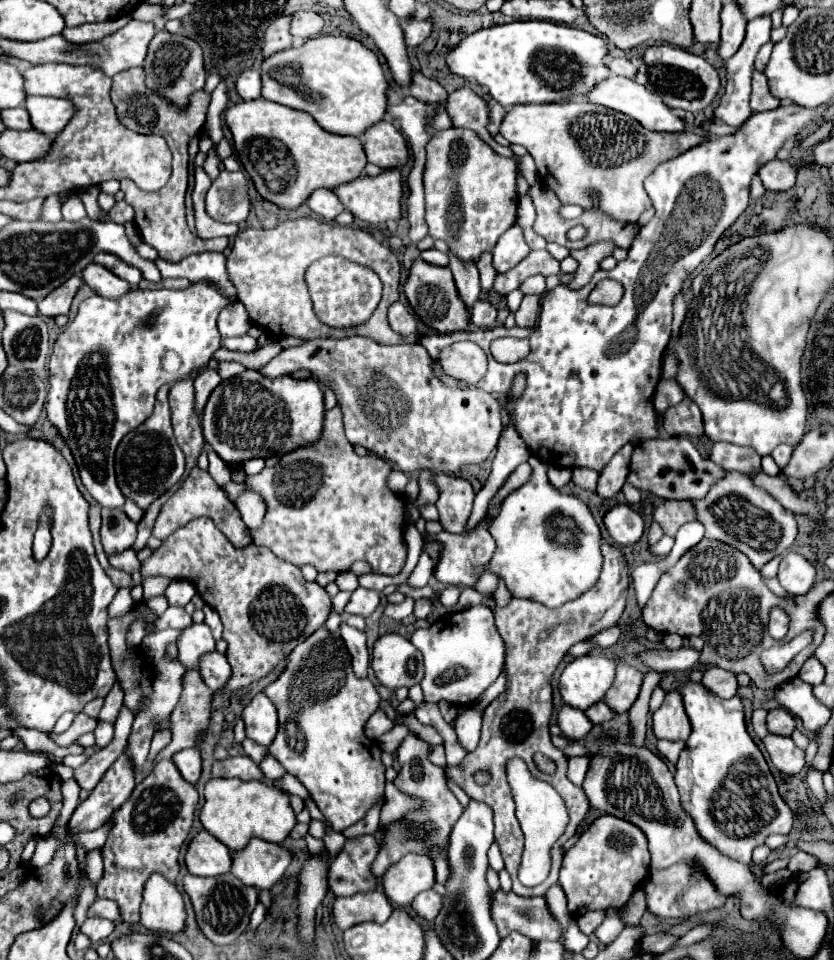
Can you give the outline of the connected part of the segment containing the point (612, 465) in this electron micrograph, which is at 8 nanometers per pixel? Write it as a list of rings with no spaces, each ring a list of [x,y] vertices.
[[[626,444],[624,448],[620,448],[620,452],[616,452],[616,456],[600,472],[598,490],[596,490],[598,496],[612,498],[614,494],[618,494],[622,490],[622,486],[626,482],[626,476],[628,476],[628,466],[630,466],[632,450],[634,450],[632,444]]]

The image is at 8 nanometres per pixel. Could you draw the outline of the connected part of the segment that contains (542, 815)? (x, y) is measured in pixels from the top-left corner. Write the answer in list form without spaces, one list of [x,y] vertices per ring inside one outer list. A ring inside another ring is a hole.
[[[516,758],[508,762],[508,782],[514,794],[514,802],[516,802],[516,816],[526,836],[526,846],[524,846],[518,878],[524,886],[538,886],[546,880],[550,872],[550,862],[552,862],[550,850],[552,850],[552,844],[564,834],[564,828],[568,824],[568,810],[560,794],[548,782],[534,778],[526,762],[520,758],[518,758],[518,764],[516,764]]]

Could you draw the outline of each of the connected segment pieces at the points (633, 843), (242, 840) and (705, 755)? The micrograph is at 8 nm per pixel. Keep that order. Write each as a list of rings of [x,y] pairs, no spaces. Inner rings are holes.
[[[600,816],[580,836],[580,840],[566,850],[558,884],[566,894],[570,914],[582,916],[590,910],[622,908],[632,892],[642,884],[648,868],[650,852],[644,832],[616,816]]]
[[[212,778],[206,788],[204,788],[204,806],[200,810],[200,822],[204,826],[204,830],[208,830],[214,838],[218,838],[222,844],[226,844],[232,852],[238,852],[242,848],[246,848],[248,840],[258,836],[262,840],[270,840],[270,842],[284,842],[290,834],[290,830],[296,824],[296,814],[290,806],[290,796],[278,788],[272,788],[270,784],[252,780],[252,782],[244,782],[238,778]]]
[[[682,682],[680,686],[682,702],[686,708],[686,714],[692,722],[692,734],[686,740],[686,747],[680,753],[680,760],[676,764],[676,786],[680,790],[680,802],[682,808],[692,816],[694,828],[708,844],[716,846],[724,856],[750,864],[752,850],[758,844],[764,844],[766,836],[770,834],[788,834],[794,824],[794,814],[788,808],[788,804],[780,798],[776,780],[772,772],[768,770],[768,764],[754,744],[752,736],[746,730],[744,720],[744,704],[740,696],[734,696],[730,700],[722,700],[714,692],[706,690],[702,684],[696,682]]]

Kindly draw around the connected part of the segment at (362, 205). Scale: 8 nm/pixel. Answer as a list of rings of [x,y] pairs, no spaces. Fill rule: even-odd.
[[[388,170],[378,176],[360,176],[352,182],[346,182],[336,188],[336,196],[344,204],[346,210],[350,210],[356,218],[368,222],[368,224],[382,224],[388,220],[400,220],[402,218],[402,196],[404,196],[404,186],[402,186],[402,174],[400,170]]]

